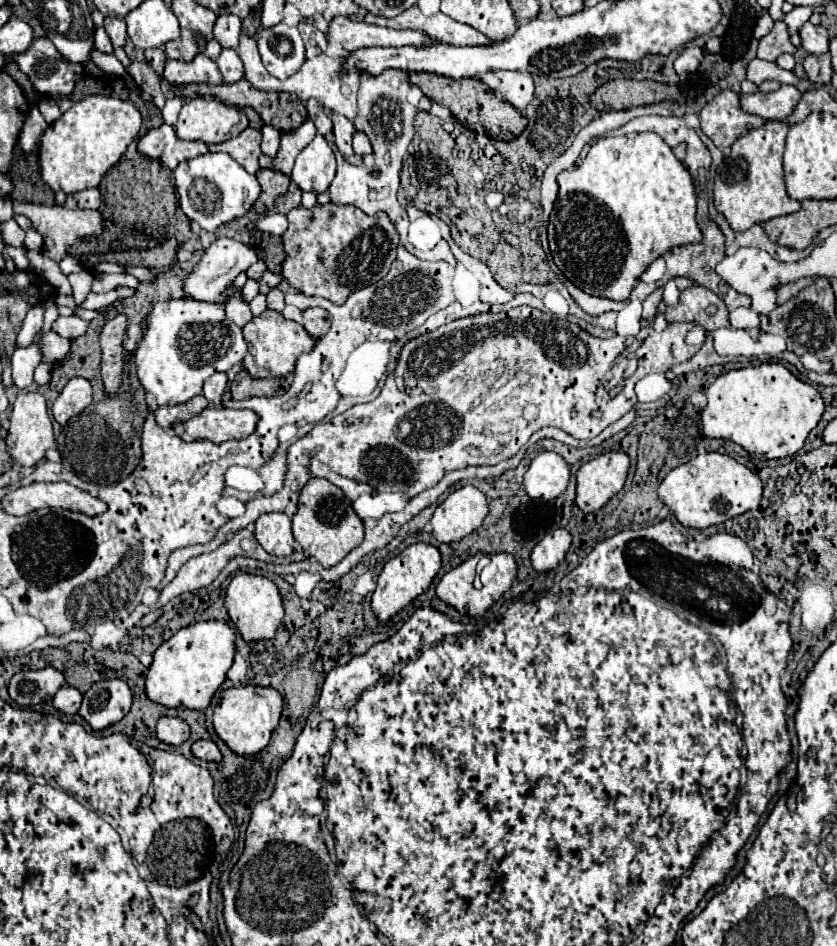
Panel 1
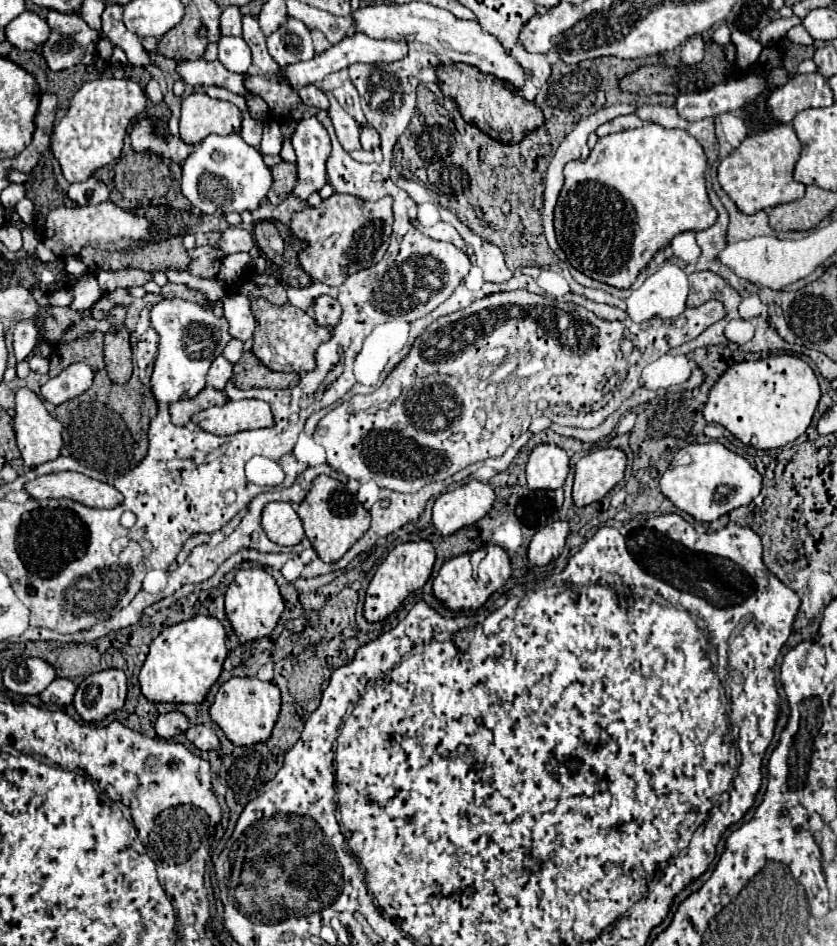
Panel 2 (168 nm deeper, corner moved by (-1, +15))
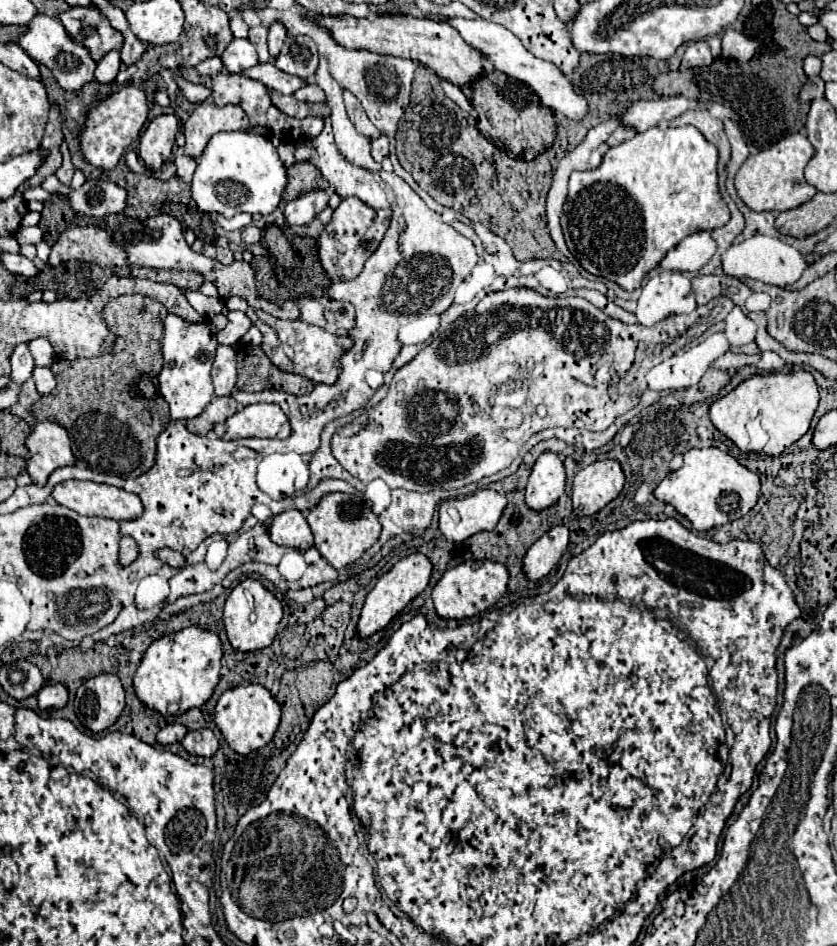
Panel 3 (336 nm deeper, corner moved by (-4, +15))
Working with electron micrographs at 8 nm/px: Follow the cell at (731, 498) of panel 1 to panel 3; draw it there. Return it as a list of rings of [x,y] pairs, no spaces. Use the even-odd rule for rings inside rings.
[[[707,447],[687,451],[681,469],[669,473],[655,487],[653,495],[685,515],[691,521],[693,529],[707,531],[743,517],[757,503],[761,495],[759,485],[759,477],[745,465],[741,465],[735,457],[717,447]]]

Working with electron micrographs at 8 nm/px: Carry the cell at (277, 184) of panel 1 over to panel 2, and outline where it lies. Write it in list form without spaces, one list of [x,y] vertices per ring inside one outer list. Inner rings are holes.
[[[282,161],[272,167],[272,175],[274,175],[274,183],[268,193],[268,201],[276,205],[276,203],[282,203],[292,193],[296,179],[298,179],[298,167],[296,167],[296,163]]]

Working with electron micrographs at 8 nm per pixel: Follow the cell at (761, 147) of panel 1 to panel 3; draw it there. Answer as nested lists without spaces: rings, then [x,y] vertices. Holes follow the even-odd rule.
[[[791,133],[777,141],[775,145],[761,149],[757,155],[749,155],[735,175],[735,189],[743,203],[753,211],[789,211],[797,205],[809,201],[817,189],[807,185],[803,179],[803,169],[813,157],[815,149],[801,133]]]

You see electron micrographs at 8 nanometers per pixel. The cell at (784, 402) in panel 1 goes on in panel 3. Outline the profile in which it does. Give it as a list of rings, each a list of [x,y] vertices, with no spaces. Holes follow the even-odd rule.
[[[807,369],[791,371],[787,375],[751,375],[749,379],[741,381],[731,393],[715,399],[709,407],[709,417],[711,423],[741,451],[779,455],[807,433],[817,403],[819,389]]]

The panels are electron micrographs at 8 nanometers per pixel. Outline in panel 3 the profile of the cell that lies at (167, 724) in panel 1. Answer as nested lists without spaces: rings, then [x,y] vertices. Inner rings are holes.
[[[171,723],[171,725],[165,725],[159,733],[157,733],[157,743],[161,745],[171,745],[175,741],[181,741],[187,733],[187,727],[181,725],[181,723]]]

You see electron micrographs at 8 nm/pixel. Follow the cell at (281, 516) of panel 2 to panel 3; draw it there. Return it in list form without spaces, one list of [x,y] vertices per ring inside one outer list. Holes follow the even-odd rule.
[[[289,509],[275,515],[269,527],[269,535],[277,545],[283,545],[283,547],[293,547],[293,549],[313,547],[311,529],[305,517],[297,509]]]

